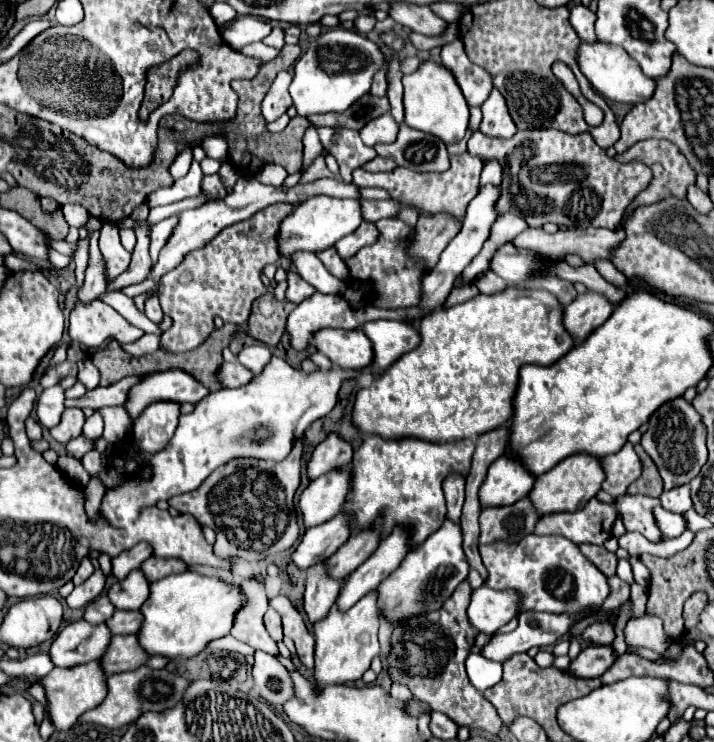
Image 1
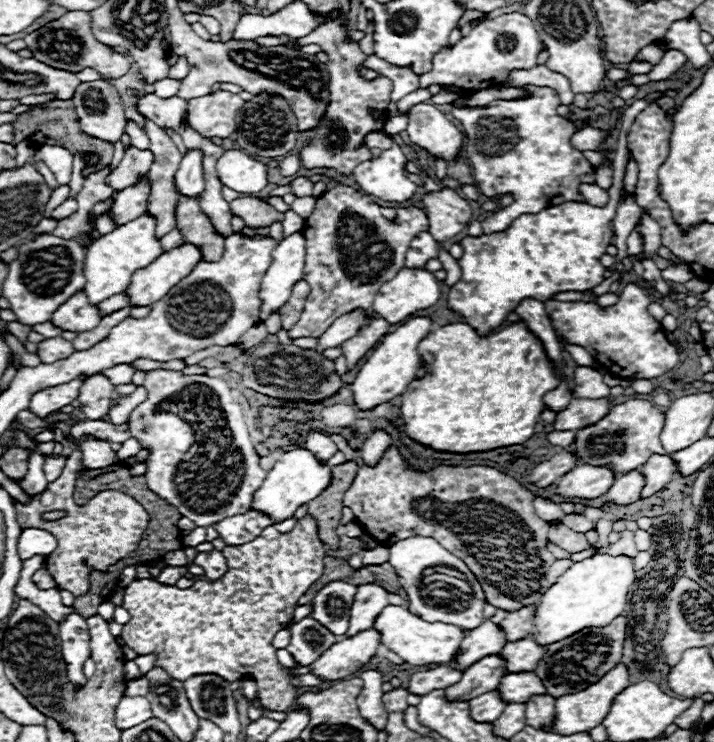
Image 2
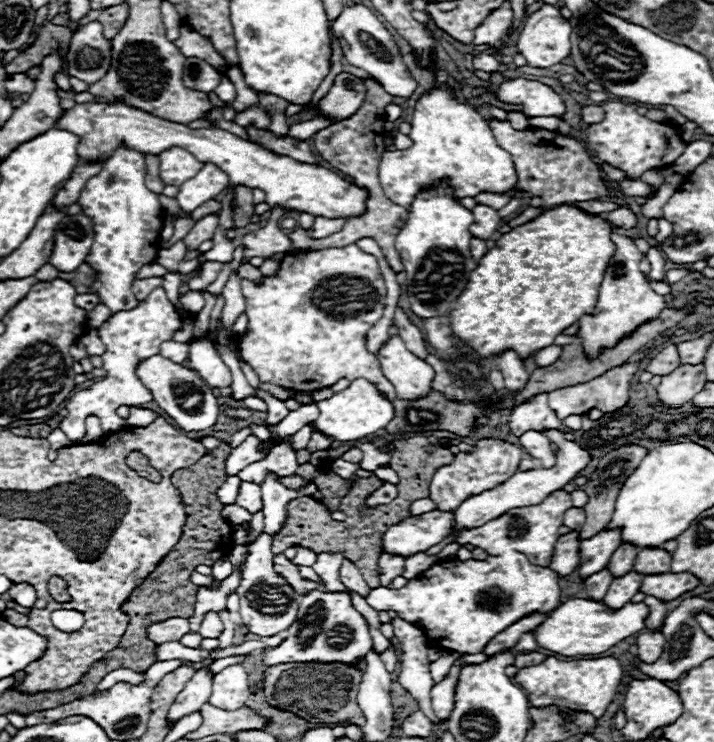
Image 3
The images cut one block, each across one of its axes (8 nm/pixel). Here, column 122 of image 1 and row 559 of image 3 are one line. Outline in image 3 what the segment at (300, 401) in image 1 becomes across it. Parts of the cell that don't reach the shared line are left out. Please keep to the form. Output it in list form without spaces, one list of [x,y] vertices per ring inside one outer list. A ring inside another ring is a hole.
[[[512,550],[500,556],[488,556],[486,560],[440,560],[408,580],[404,588],[374,588],[366,602],[378,612],[394,610],[398,618],[410,624],[420,622],[428,644],[434,648],[476,654],[484,650],[496,632],[502,632],[508,624],[520,620],[520,616],[532,612],[550,614],[556,610],[560,588],[556,572],[534,566],[524,554]]]

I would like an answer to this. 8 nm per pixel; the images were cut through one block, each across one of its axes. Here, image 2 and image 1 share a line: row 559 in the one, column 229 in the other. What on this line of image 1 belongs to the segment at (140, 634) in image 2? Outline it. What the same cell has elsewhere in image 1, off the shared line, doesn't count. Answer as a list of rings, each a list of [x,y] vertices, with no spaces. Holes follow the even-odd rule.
[[[274,204],[264,212],[256,212],[254,218],[224,228],[212,242],[206,244],[206,248],[188,252],[180,266],[160,278],[160,306],[164,314],[174,320],[172,328],[162,334],[162,348],[170,352],[194,350],[214,330],[216,316],[228,320],[230,324],[244,324],[248,320],[252,302],[266,294],[260,280],[262,268],[280,262],[276,240],[272,240],[272,236],[276,236],[276,224],[280,224],[292,208],[294,206],[290,204]]]

